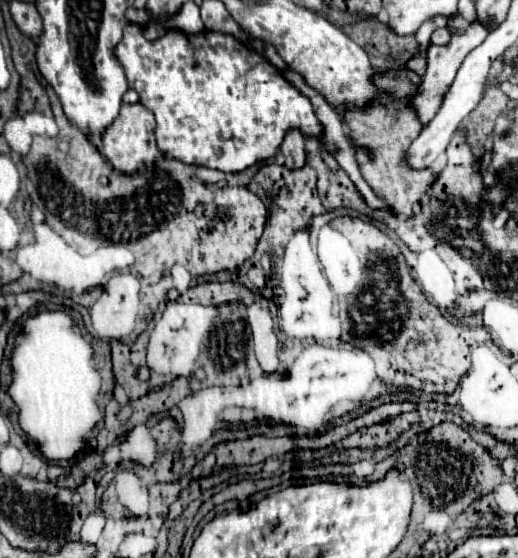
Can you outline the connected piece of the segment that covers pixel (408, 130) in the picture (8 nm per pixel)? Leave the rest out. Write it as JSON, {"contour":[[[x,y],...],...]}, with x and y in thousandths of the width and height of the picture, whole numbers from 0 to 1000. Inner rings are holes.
{"contour":[[[747,127],[724,134],[728,156],[739,163],[739,177],[720,185],[705,199],[674,199],[662,210],[662,220],[678,231],[678,253],[685,260],[685,278],[701,310],[701,321],[712,328],[712,335],[732,349],[755,378],[763,378],[770,389],[797,389],[809,371],[813,357],[824,346],[824,339],[840,328],[844,310],[836,303],[801,306],[786,296],[782,274],[793,253],[813,238],[813,220],[805,213],[805,203],[793,195],[790,181],[797,177],[805,152],[813,149],[813,138],[797,127]],[[697,263],[712,263],[724,278],[724,285],[712,285]]]}

